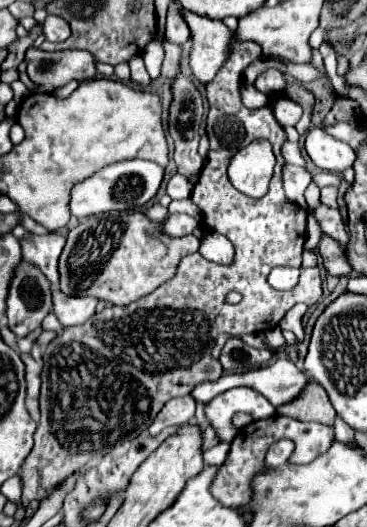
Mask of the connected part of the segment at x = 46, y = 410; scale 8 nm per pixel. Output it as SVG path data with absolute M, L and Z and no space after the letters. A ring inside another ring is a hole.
M235 42L231 48L229 60L223 64L223 68L217 72L215 80L207 84L207 100L209 100L209 116L207 116L207 136L211 142L209 156L205 160L205 166L201 170L199 182L195 184L191 192L191 200L201 208L203 214L203 226L207 230L219 232L227 236L235 246L235 258L229 266L221 266L215 262L205 260L199 254L191 254L181 258L177 272L171 280L155 288L145 298L131 302L127 306L109 306L101 312L97 312L93 318L89 318L83 326L65 328L61 336L49 342L45 356L43 356L43 370L41 370L41 418L35 430L35 446L31 454L25 458L25 464L21 466L21 480L23 480L21 502L26 508L33 500L41 502L45 500L67 476L75 474L77 470L85 468L87 464L101 460L105 454L113 450L113 446L121 440L133 440L143 430L151 426L157 412L163 408L165 402L177 396L187 396L193 386L205 380L219 380L221 378L221 366L217 366L217 360L213 358L211 350L217 342L219 334L263 334L267 330L273 330L279 326L279 320L285 316L289 308L293 308L297 302L303 302L307 306L313 306L319 296L319 270L315 268L315 290L291 290L291 292L279 292L267 284L267 276L271 268L275 266L301 266L301 254L303 254L303 242L305 242L305 224L307 224L307 212L301 206L295 206L291 200L287 200L283 192L283 156L281 156L281 144L287 140L285 130L279 126L279 122L273 118L273 106L263 106L259 110L249 110L241 102L241 78L243 71L253 60L259 58L259 46L253 42ZM259 136L267 136L273 142L273 152L277 154L275 164L275 176L271 180L267 196L253 200L239 190L233 188L227 176L227 166L231 156L243 146L243 142L253 142ZM231 290L239 290L243 294L243 300L237 306L225 304L225 296ZM75 342L89 348L95 358L101 360L101 378L75 378Z

